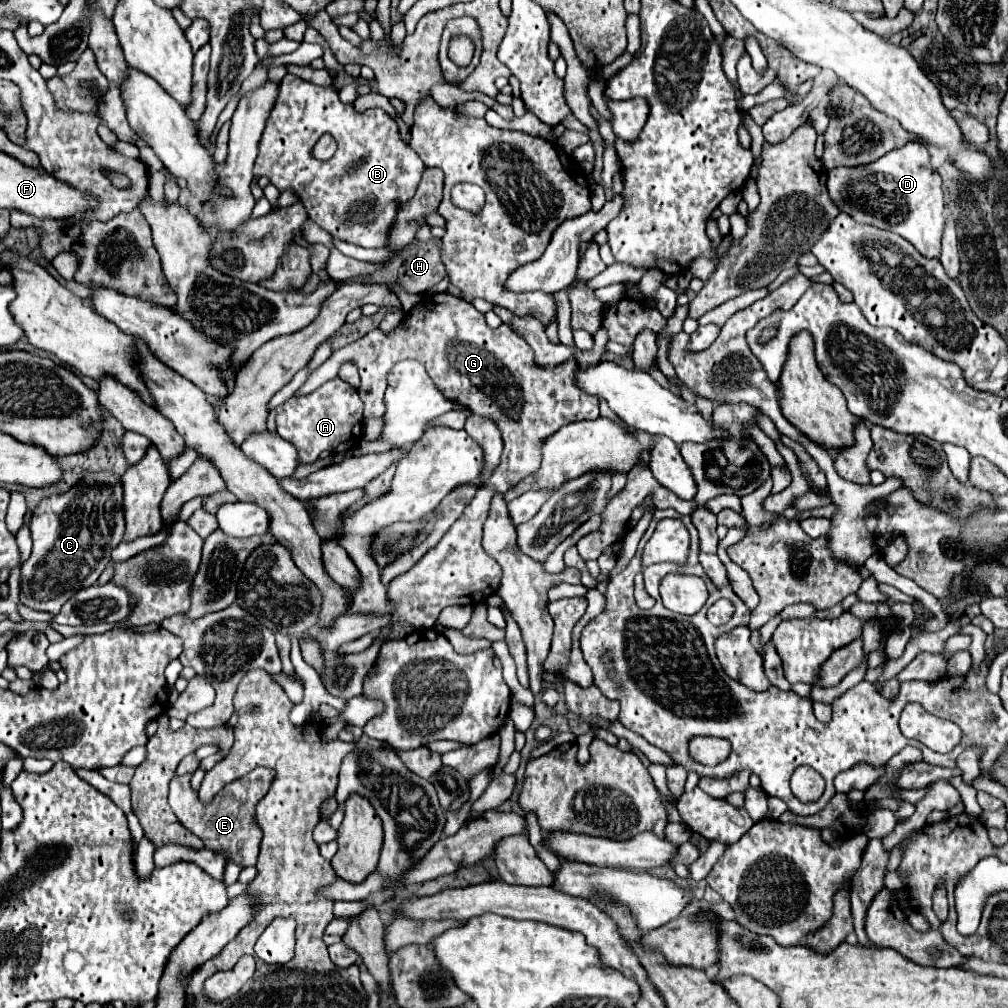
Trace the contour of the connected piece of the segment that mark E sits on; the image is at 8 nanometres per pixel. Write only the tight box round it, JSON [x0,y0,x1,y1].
[170,767,276,866]

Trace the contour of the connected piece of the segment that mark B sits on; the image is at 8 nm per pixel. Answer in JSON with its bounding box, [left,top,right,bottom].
[254,74,422,248]

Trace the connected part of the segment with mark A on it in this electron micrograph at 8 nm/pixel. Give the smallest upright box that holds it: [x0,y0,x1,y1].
[276,378,364,464]

